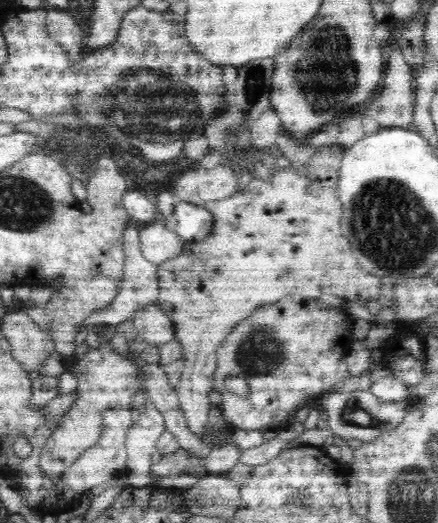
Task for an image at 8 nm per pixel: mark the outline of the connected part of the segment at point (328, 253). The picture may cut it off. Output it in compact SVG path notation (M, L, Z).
M334 141L332 146L322 146L307 161L307 164L292 164L289 168L278 169L272 177L268 178L268 181L252 178L243 191L237 192L230 197L219 199L218 201L207 201L203 203L204 207L210 211L213 217L211 234L200 241L187 242L176 257L167 259L166 262L157 266L159 294L155 303L158 304L174 322L175 337L180 344L182 344L182 360L185 366L176 391L180 409L186 417L188 428L194 432L194 434L203 437L207 436L211 431L210 427L208 427L208 421L211 409L214 407L210 401L210 393L215 390L213 387L213 373L216 371L217 366L216 351L224 339L226 339L228 333L232 331L232 328L238 325L243 319L246 319L251 314L251 311L254 311L257 307L260 307L260 305L274 303L274 301L282 299L284 295L290 295L290 293L296 293L296 291L298 291L298 293L304 293L306 297L308 297L308 295L310 295L310 297L320 297L320 295L324 295L324 293L330 293L330 295L338 295L338 297L348 297L348 299L352 299L352 301L364 306L367 301L371 299L377 300L378 297L380 297L380 287L382 287L381 277L368 273L362 266L358 265L358 261L354 259L352 251L348 251L348 249L350 249L348 241L344 239L344 235L342 235L342 231L340 231L342 205L340 205L340 201L338 201L336 187L345 150L346 147Z

